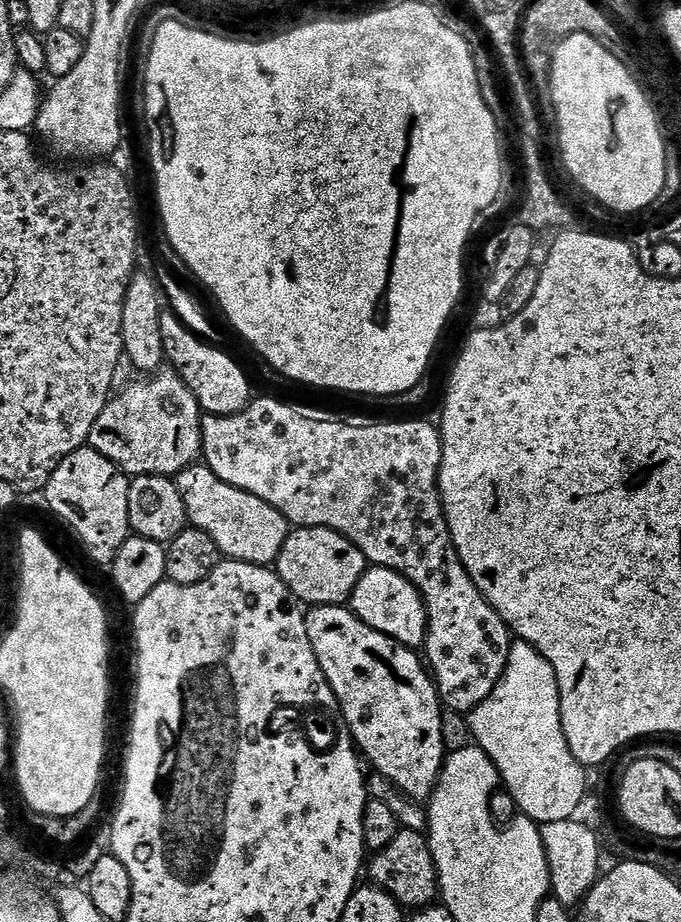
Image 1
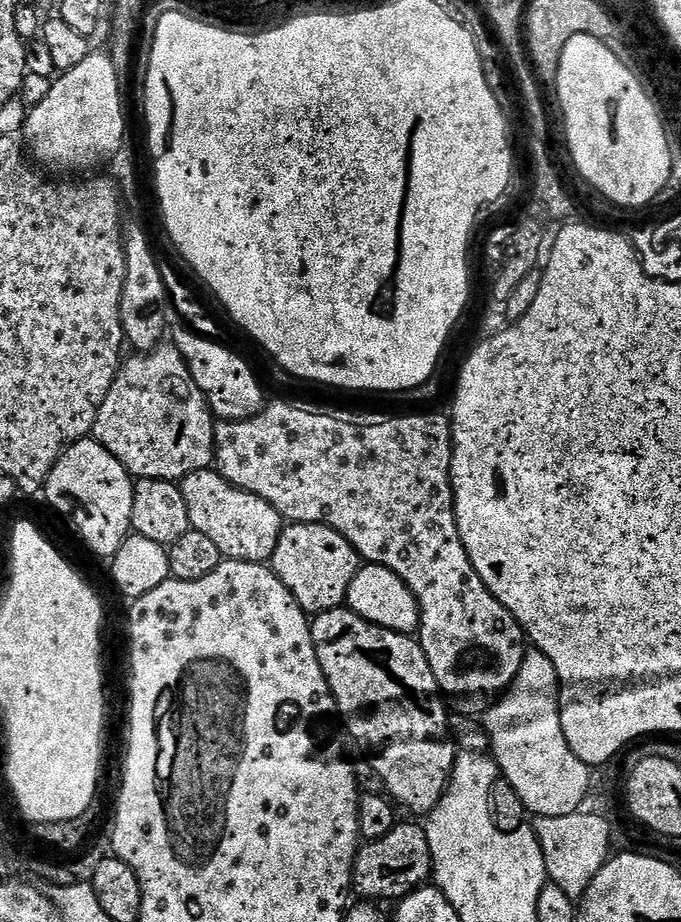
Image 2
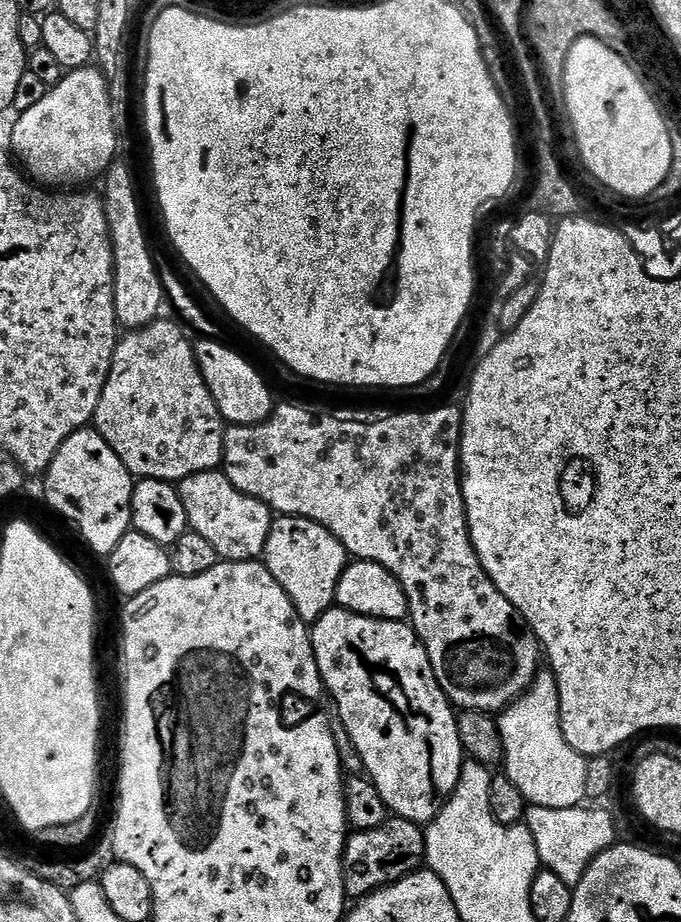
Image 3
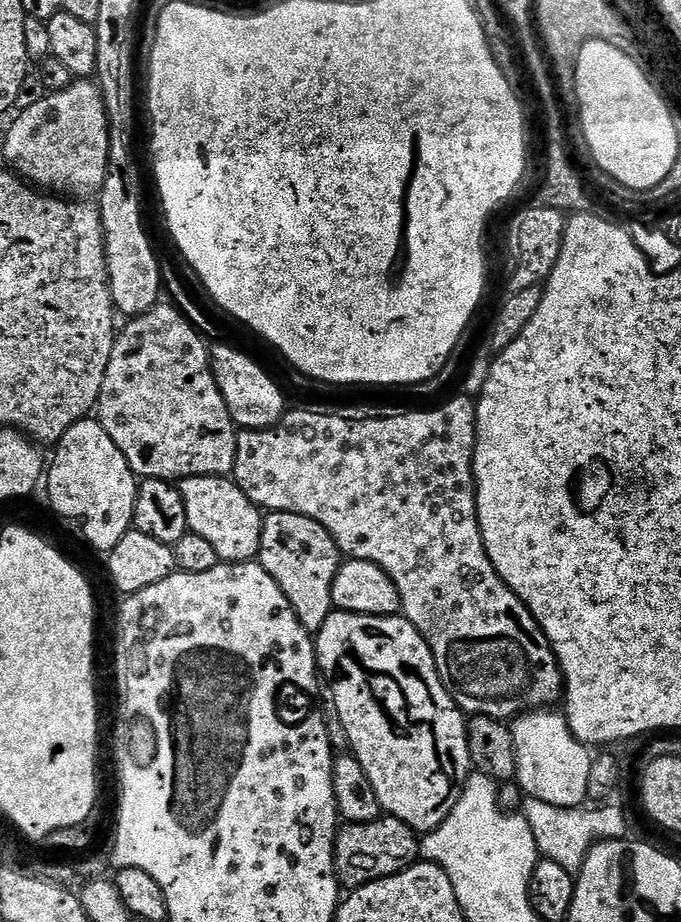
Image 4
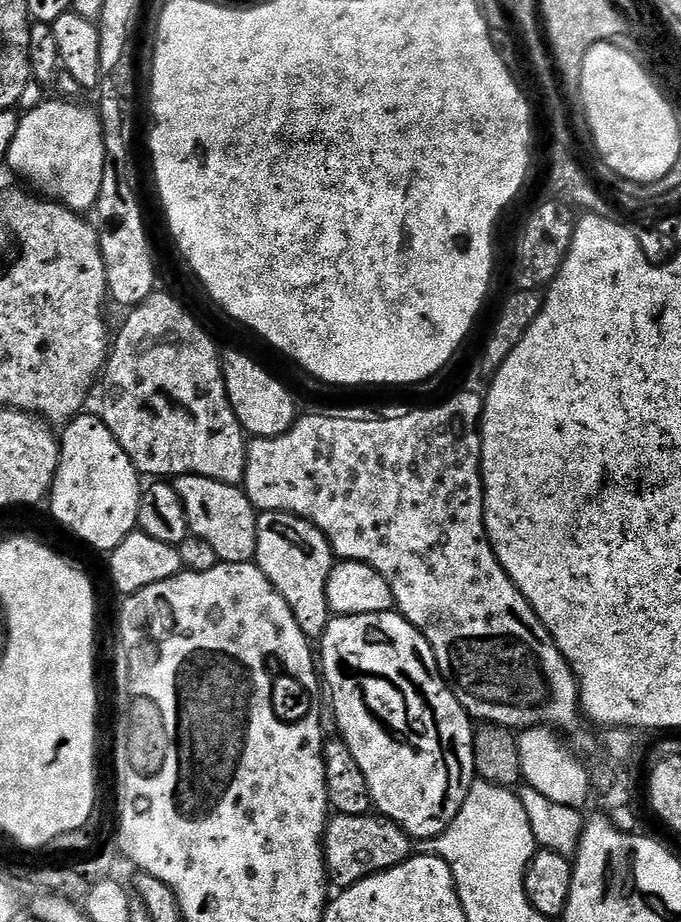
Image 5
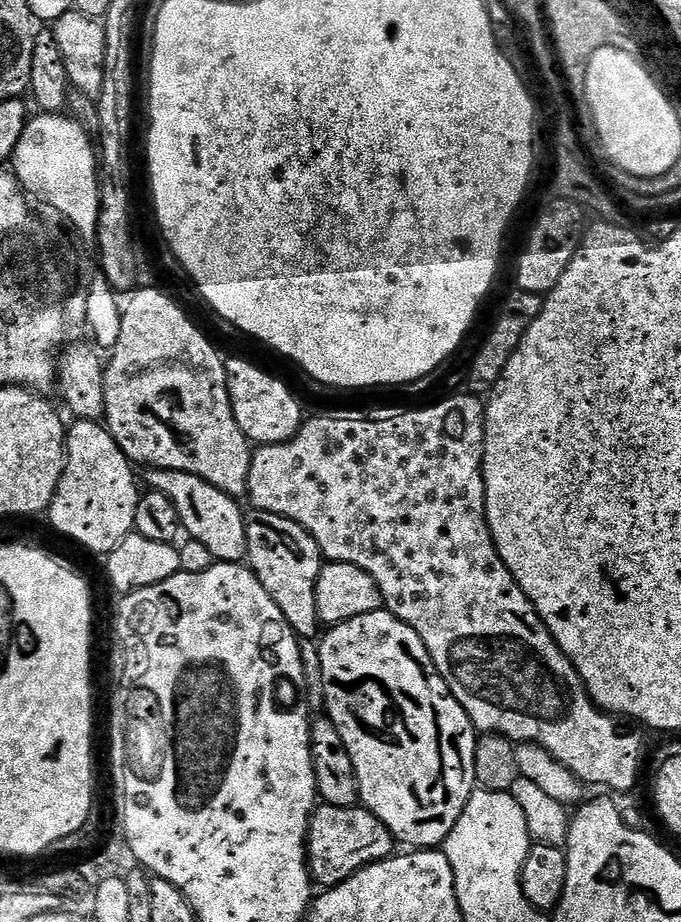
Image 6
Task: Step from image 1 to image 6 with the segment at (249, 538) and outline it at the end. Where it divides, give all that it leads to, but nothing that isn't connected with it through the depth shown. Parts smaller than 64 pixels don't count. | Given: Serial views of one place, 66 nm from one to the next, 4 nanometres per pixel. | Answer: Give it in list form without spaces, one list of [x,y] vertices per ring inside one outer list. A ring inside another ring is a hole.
[[[153,468],[147,473],[147,487],[154,492],[166,494],[178,510],[181,529],[191,539],[202,542],[217,562],[222,564],[239,564],[247,557],[248,539],[246,538],[246,512],[240,509],[241,501],[235,496],[228,496],[222,490],[210,486],[202,478],[185,472]]]

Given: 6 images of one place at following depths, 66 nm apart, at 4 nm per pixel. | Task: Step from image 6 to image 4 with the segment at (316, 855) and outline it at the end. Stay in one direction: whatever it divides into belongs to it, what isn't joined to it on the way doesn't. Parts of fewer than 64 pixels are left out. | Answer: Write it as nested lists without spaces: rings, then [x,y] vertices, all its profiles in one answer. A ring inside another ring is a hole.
[[[387,814],[369,824],[344,824],[336,834],[334,866],[341,889],[355,890],[375,880],[390,878],[421,859],[421,837],[406,822]]]

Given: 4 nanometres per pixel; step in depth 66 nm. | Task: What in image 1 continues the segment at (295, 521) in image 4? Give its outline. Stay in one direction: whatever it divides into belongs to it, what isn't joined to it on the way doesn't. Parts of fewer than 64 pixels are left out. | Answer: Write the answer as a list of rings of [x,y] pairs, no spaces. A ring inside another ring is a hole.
[[[296,526],[289,531],[286,542],[276,559],[274,571],[281,582],[292,591],[297,601],[308,606],[319,606],[321,604],[344,606],[351,601],[354,586],[358,586],[362,574],[367,572],[369,567],[368,559],[362,554],[362,550],[358,550],[358,546],[354,546],[354,542],[350,542],[342,534],[338,534],[329,528],[301,528]]]

